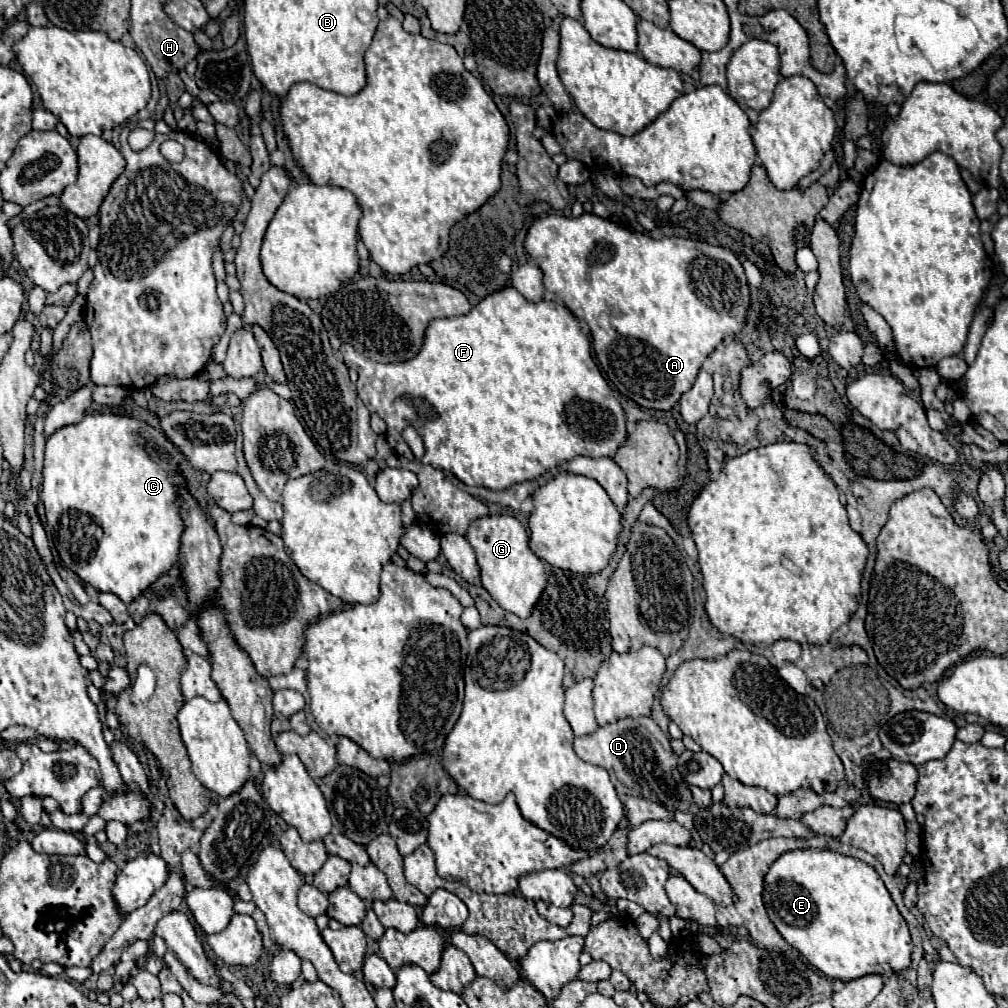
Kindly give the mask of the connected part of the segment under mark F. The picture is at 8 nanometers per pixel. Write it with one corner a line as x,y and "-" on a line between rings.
513,287
493,291
491,295
481,299
469,313
465,313
461,317
433,319
427,325
423,345
421,345
419,353
413,359
399,361
399,363
379,363
379,361
367,359
359,351
355,351
351,345
341,345
339,351
343,355
345,365
359,373
357,391
359,391
361,401
365,403
365,407
371,413
377,413
387,423
387,443
391,445
391,449
395,447
395,443
391,443
391,435
397,435
395,431
399,431
399,437
401,437
403,427
411,425
411,427
417,429
417,433
421,435
421,439
425,443
425,455
423,455
421,461
435,467
435,469
451,471
465,485
483,485
487,489
507,489
507,487
511,487
515,483
535,479
541,473
549,471
551,467
557,467
561,461
571,461
575,455
611,457
617,451
617,447
623,445
623,439
627,437
627,433
625,433
625,413
623,413
617,397
613,395
611,387
605,383
601,371
597,369
597,365
595,365
595,361
591,357
589,339
581,331
579,321
573,317
573,313
565,305
561,305
557,301
531,303
519,291
515,291

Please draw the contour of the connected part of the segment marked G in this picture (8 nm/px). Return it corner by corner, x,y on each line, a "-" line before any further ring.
487,515
475,519
465,537
477,555
481,585
505,611
527,617
547,583
543,561
529,549
527,529
511,515

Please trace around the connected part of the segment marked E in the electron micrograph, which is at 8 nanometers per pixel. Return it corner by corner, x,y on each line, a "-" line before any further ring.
827,849
785,851
765,875
763,903
781,937
829,979
851,981
867,973
899,973
909,967
907,923
877,871
859,859

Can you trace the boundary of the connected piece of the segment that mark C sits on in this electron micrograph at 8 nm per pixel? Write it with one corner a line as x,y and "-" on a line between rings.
113,413
85,415
81,423
65,425
47,437
41,501
61,563
93,589
111,591
123,603
139,597
179,557
179,537
183,533
175,485
179,463
179,449
163,433
147,427
141,419

